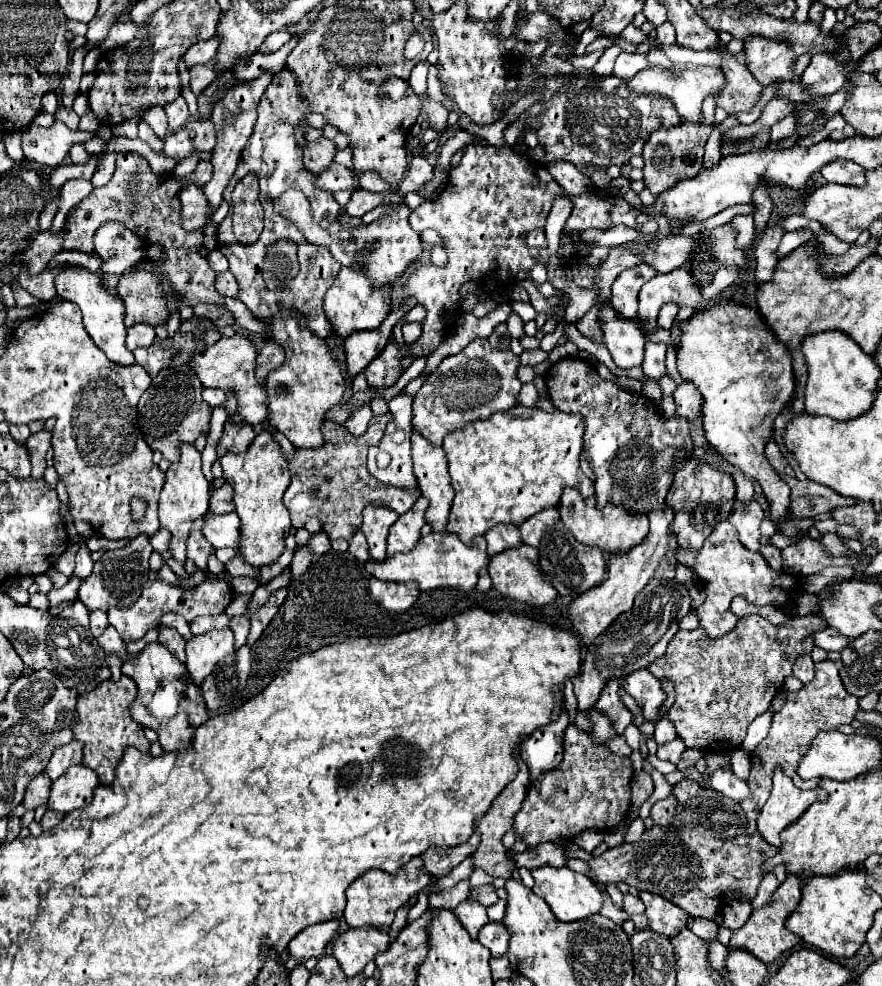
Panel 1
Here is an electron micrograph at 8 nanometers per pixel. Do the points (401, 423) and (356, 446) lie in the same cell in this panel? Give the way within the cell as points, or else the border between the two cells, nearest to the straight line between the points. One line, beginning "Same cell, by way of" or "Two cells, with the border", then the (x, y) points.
Two cells, with the border (389, 411), (391, 412), (392, 419), (385, 429), (383, 439), (381, 439), (379, 445), (372, 446), (368, 450), (366, 466), (369, 471)

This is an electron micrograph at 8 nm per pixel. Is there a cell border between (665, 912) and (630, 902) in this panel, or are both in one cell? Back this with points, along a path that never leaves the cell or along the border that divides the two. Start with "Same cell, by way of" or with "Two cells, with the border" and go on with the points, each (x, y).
Two cells, with the border (638, 895), (643, 900), (644, 906), (646, 906), (645, 914)

